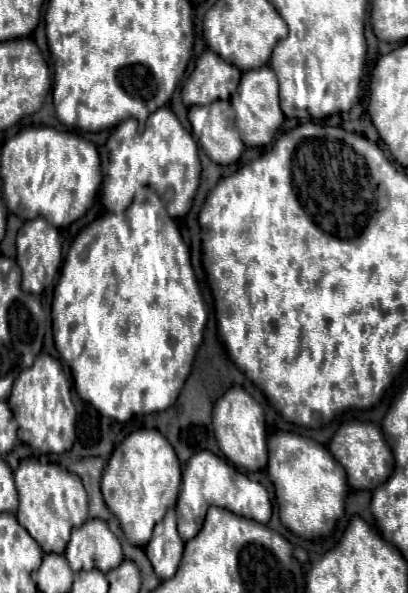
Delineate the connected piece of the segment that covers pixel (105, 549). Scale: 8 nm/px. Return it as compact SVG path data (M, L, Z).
M90 519L76 529L64 555L74 573L80 569L100 569L102 573L108 573L124 559L120 541L102 519Z

